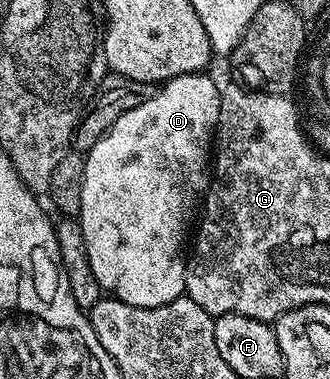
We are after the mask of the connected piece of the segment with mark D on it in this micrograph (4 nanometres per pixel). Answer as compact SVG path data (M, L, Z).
M188 73L173 77L164 82L154 92L147 103L139 103L131 111L119 115L112 127L104 133L85 154L85 170L83 171L83 195L81 196L81 211L79 220L83 231L83 243L87 247L87 263L91 263L91 275L101 290L108 296L116 297L118 301L127 303L131 307L163 307L174 301L185 292L185 262L187 260L187 241L185 232L189 229L189 220L193 217L193 208L198 208L203 194L208 190L211 180L211 142L217 132L217 120L221 110L221 89L219 85L207 76L207 73Z

